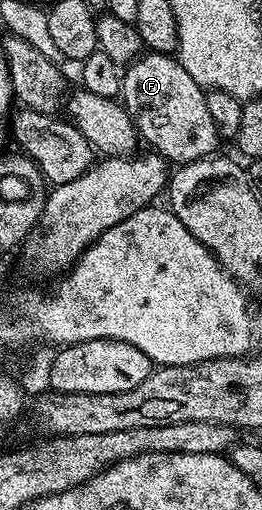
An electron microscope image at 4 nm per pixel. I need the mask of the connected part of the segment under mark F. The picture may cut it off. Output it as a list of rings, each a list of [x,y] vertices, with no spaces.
[[[144,52],[126,66],[121,77],[121,104],[130,115],[136,130],[144,142],[147,141],[152,150],[159,156],[167,158],[171,163],[186,163],[202,157],[210,157],[221,144],[217,127],[213,123],[213,115],[209,115],[209,103],[206,92],[200,85],[193,83],[189,71],[181,67],[181,63],[170,53]]]

